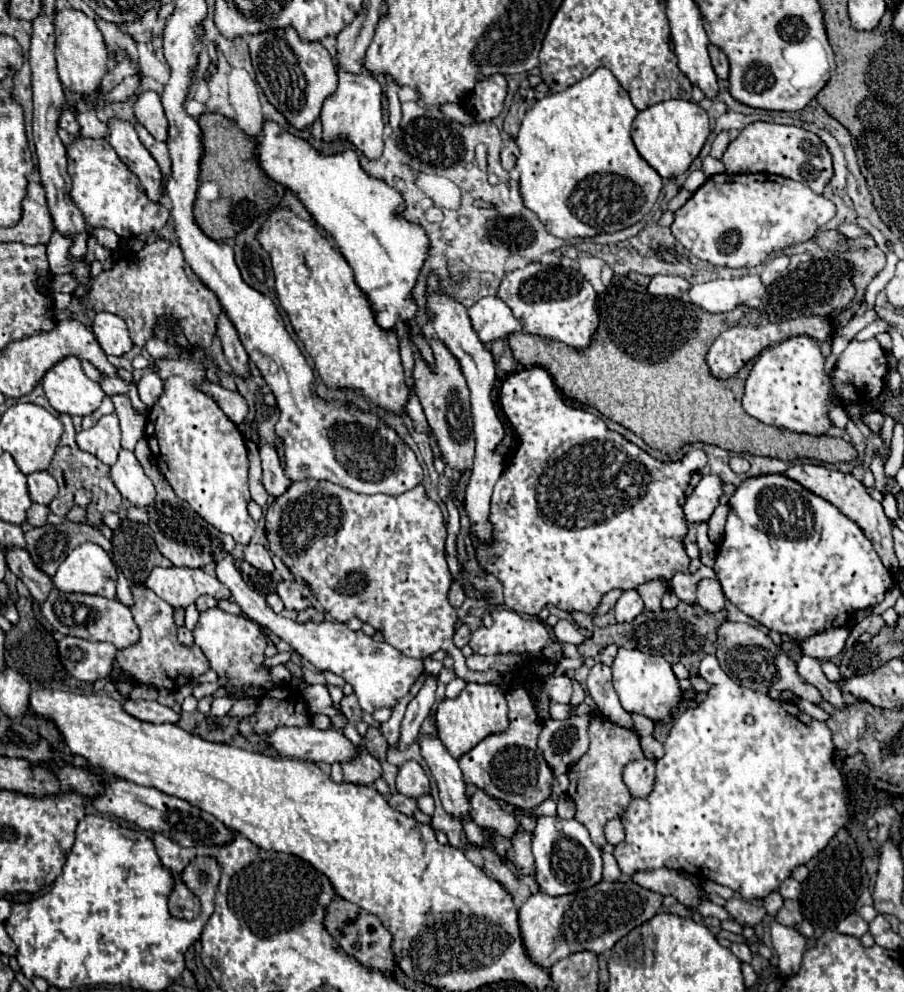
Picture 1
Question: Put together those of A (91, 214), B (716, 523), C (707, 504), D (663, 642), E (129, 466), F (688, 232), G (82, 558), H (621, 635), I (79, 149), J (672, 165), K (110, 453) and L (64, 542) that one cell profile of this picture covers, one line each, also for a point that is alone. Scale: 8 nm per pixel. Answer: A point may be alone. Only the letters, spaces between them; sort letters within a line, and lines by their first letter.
A I
B
C
D H
E
F
G
J
K
L

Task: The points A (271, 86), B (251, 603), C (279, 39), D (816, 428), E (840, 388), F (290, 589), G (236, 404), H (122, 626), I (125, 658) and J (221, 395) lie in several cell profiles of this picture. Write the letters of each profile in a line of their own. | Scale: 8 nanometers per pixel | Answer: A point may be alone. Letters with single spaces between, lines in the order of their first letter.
A C
B
D E
F
G J
H
I

